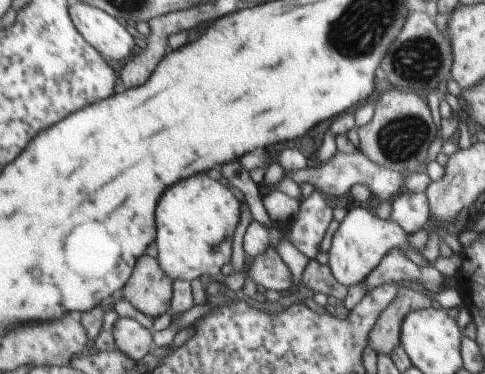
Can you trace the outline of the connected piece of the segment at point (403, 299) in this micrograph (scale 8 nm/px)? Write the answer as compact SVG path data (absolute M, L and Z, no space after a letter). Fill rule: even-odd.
M397 285L397 296L380 313L370 330L369 346L378 354L390 355L391 349L400 344L402 320L411 311L429 308L431 301L432 299L422 291L416 291L406 285Z

